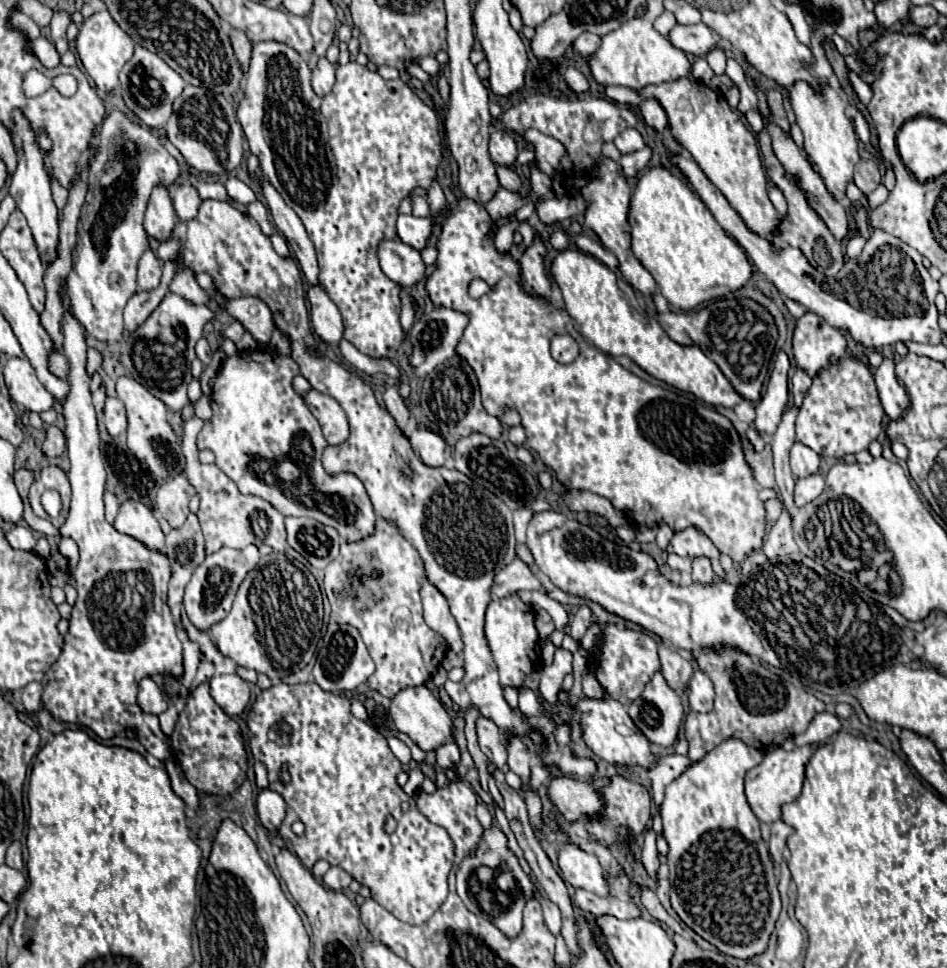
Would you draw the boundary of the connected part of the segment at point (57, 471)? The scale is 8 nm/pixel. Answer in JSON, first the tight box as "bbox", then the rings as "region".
{"bbox":[29,466,71,528],"region":[[[49,466],[49,468],[43,468],[39,478],[33,482],[31,490],[29,490],[29,500],[31,500],[31,506],[33,506],[33,512],[45,520],[49,520],[51,516],[43,510],[41,506],[41,494],[45,490],[57,490],[61,494],[61,502],[63,502],[63,510],[61,510],[61,516],[55,518],[55,528],[61,528],[61,524],[65,522],[67,514],[69,514],[69,500],[71,500],[71,488],[69,488],[69,480],[67,480],[67,474],[61,470],[61,468],[55,468],[55,466]]]}

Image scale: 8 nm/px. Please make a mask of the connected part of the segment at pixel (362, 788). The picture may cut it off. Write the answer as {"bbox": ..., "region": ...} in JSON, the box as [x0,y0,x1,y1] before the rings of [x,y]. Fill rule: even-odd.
{"bbox":[249,682,455,924],"region":[[[315,682],[311,684],[277,684],[263,690],[249,714],[249,746],[255,760],[263,762],[269,772],[269,788],[279,792],[287,804],[287,818],[279,828],[279,834],[293,844],[295,856],[311,870],[311,866],[323,858],[331,866],[347,870],[359,884],[371,890],[371,898],[387,908],[395,918],[409,924],[423,924],[433,916],[433,912],[445,902],[447,876],[453,866],[455,848],[451,836],[437,824],[429,822],[417,808],[415,798],[407,796],[397,784],[397,774],[401,772],[401,762],[393,756],[383,734],[351,714],[351,700],[335,696],[321,690]],[[281,764],[289,766],[291,782],[281,784],[277,774]],[[409,802],[409,812],[403,812],[401,804]],[[395,816],[397,830],[387,834],[383,830],[385,818]],[[301,820],[307,828],[305,836],[299,838],[291,832],[291,824]]]}

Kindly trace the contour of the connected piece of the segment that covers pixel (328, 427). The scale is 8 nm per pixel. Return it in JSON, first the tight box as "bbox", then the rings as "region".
{"bbox":[303,388,349,444],"region":[[[313,388],[303,396],[303,400],[305,400],[307,408],[311,410],[311,414],[319,420],[325,440],[329,444],[341,444],[343,440],[347,440],[349,424],[347,424],[345,412],[337,404],[337,400],[333,400],[331,396],[325,396],[323,392],[317,392]]]}

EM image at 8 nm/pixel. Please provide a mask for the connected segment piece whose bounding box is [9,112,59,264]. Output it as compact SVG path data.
M13 112L13 146L15 146L15 152L17 152L17 170L13 174L13 180L11 180L11 186L9 186L9 194L13 196L13 200L17 202L17 208L25 214L27 222L29 222L29 228L33 232L33 238L35 238L35 244L39 248L39 254L41 254L41 260L45 264L49 264L53 258L57 258L57 240L59 240L59 226L57 226L57 206L53 202L53 196L51 196L51 188L49 188L49 176L47 176L47 170L45 170L45 162L43 162L43 154L37 146L37 140L35 140L35 132L33 128L29 128L29 120L25 120L25 116L21 116L21 112Z

